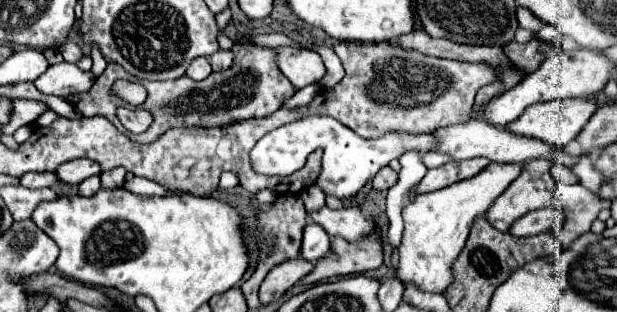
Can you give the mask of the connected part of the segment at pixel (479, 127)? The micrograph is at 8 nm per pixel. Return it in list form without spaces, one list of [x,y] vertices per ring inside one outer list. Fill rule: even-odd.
[[[467,121],[461,125],[451,125],[447,129],[437,129],[437,137],[441,137],[441,145],[435,151],[449,153],[455,161],[469,157],[487,157],[493,163],[527,163],[531,159],[553,159],[563,167],[573,167],[577,163],[577,155],[569,155],[565,149],[551,149],[539,139],[515,135],[509,129],[493,129],[493,125],[485,125],[481,121]]]

